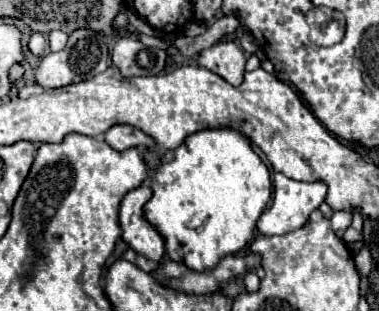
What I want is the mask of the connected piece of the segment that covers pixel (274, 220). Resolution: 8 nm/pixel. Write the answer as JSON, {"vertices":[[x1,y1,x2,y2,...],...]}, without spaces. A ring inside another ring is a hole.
{"vertices":[[274,173,272,203,257,221,259,233,261,235,287,235,291,231,297,231,299,227,305,225,309,215,323,203,325,191,327,191,327,185,323,185,323,181,303,183,303,181,293,181,281,173]]}

